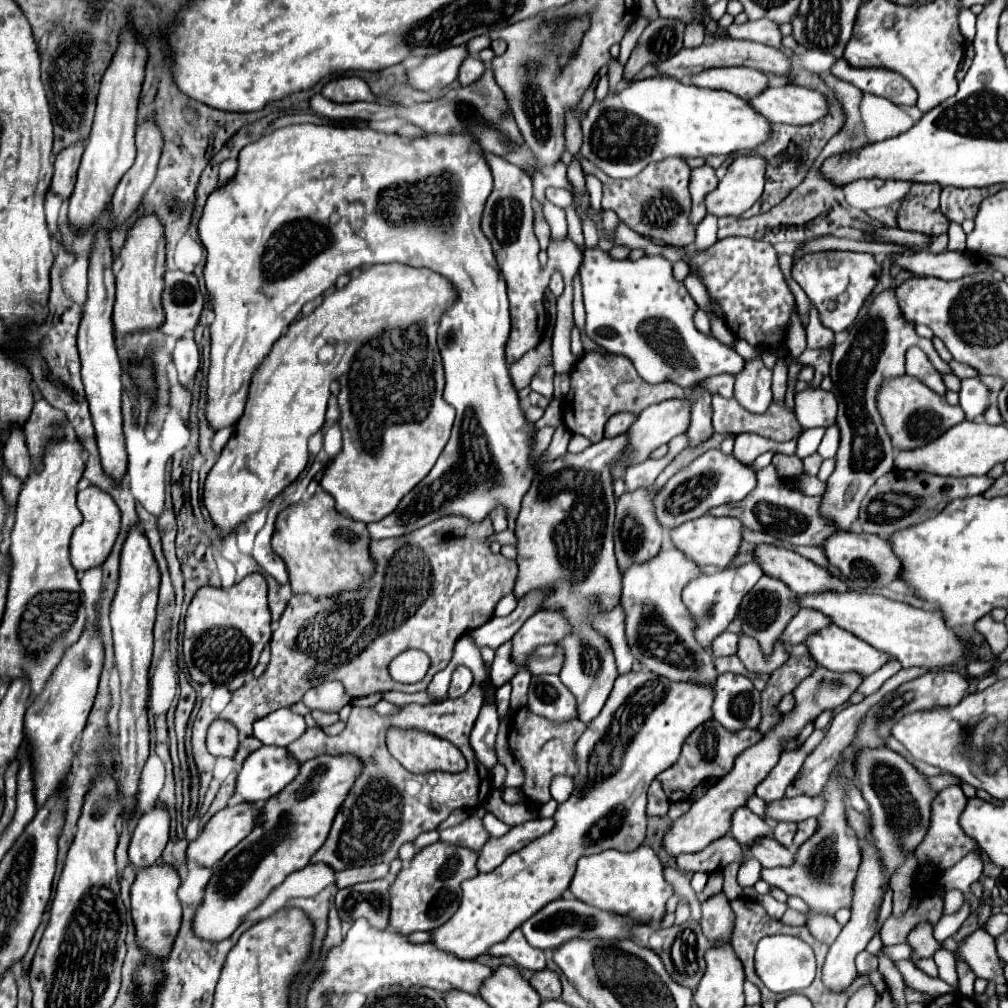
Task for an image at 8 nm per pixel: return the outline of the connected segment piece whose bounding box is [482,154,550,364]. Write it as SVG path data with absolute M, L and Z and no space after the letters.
M486 154L486 160L492 168L494 176L494 192L486 200L486 208L482 214L482 232L492 244L496 262L500 266L500 272L508 286L508 300L510 300L510 318L512 318L512 330L506 344L506 362L512 364L520 360L528 350L534 350L546 332L546 310L544 310L544 290L548 286L550 274L542 272L542 266L538 262L538 240L532 230L532 188L530 188L530 176L516 168L514 164L508 164L500 156Z

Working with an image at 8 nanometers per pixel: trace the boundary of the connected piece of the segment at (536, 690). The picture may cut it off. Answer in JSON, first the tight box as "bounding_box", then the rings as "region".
{"bounding_box":[528,674,576,720],"region":[[[556,674],[532,676],[528,690],[528,708],[550,720],[576,718],[576,700]]]}

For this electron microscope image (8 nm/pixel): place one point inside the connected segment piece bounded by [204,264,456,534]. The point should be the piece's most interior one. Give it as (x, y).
(394, 423)

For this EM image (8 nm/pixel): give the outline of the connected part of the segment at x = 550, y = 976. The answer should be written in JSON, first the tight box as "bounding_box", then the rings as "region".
{"bounding_box":[530,970,562,1000],"region":[[[540,970],[534,972],[530,978],[530,986],[542,996],[542,1000],[552,1000],[562,996],[562,984],[556,972],[552,970]]]}

